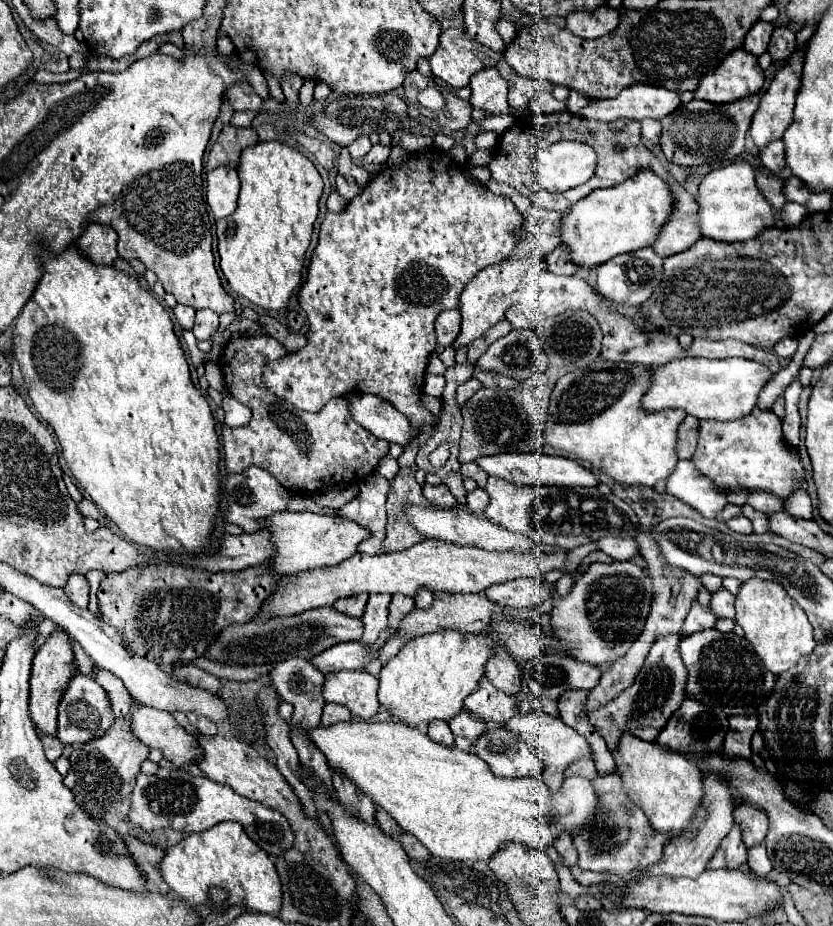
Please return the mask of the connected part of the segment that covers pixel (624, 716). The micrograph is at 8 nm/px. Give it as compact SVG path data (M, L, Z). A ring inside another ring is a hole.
M680 632L668 634L666 638L658 638L650 648L636 682L628 690L624 690L616 700L608 702L598 710L588 712L590 724L602 734L612 752L616 752L618 740L624 732L644 738L646 742L654 742L662 726L666 726L670 714L674 714L674 710L678 710L678 706L682 704L686 696L686 666L682 666L682 658L678 654L680 638Z

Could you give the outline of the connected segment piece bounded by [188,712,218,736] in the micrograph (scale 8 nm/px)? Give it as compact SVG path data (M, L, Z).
M188 714L188 720L190 720L190 724L200 732L200 734L204 734L204 736L216 736L218 734L218 726L214 726L208 718L204 718L204 716L196 716L196 714Z

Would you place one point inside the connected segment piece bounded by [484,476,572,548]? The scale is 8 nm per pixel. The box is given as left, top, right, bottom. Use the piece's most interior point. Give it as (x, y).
(511, 506)

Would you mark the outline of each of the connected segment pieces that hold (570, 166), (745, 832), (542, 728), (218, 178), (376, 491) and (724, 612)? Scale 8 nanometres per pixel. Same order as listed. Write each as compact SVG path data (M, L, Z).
M556 142L534 156L532 168L548 192L566 192L594 176L592 148L582 142Z
M738 804L734 808L734 822L740 826L742 840L746 846L764 842L768 832L768 818L762 810L748 804Z
M530 712L530 714L518 714L514 716L512 720L506 722L508 730L514 730L520 734L520 738L524 742L528 742L536 754L542 758L544 762L544 780L548 784L550 790L558 790L558 786L562 784L564 780L564 770L574 762L574 760L580 760L580 758L592 758L590 754L590 746L586 746L586 740L570 726L566 726L560 718L554 718L550 714L544 714L544 712Z
M216 168L206 174L206 202L216 220L230 216L236 210L240 180L234 168Z
M370 474L362 484L360 492L354 500L340 508L338 516L352 518L364 528L370 526L372 536L358 546L358 551L366 555L380 555L384 552L384 524L386 524L386 496L390 490L390 482L380 474Z
M720 588L712 594L710 606L718 618L734 618L734 594L726 588Z

